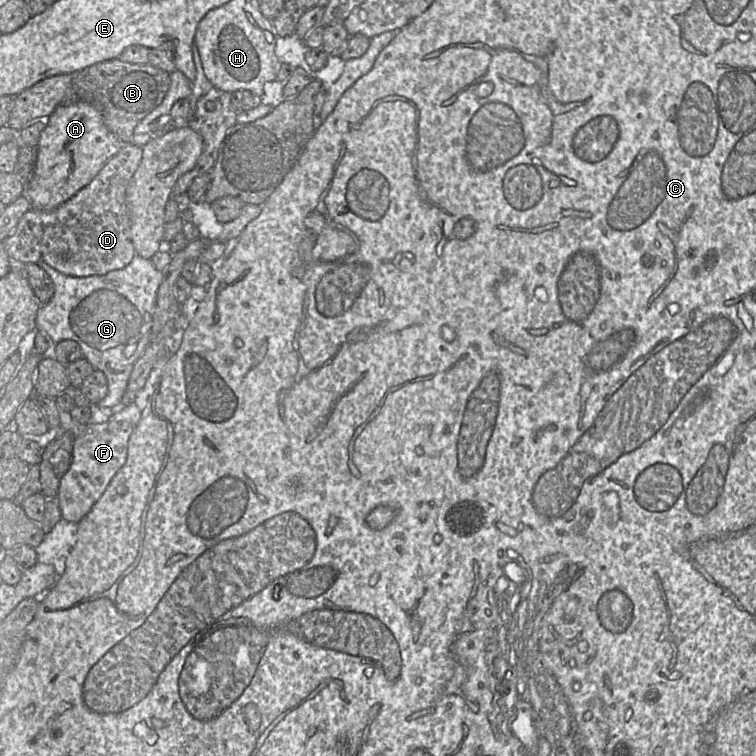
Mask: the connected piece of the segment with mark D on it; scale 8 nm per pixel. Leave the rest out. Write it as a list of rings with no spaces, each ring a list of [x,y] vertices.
[[[127,144],[84,188],[52,211],[30,209],[14,233],[1,241],[12,263],[44,262],[67,276],[104,275],[126,267],[136,255],[130,232],[126,189],[142,160],[142,149]]]

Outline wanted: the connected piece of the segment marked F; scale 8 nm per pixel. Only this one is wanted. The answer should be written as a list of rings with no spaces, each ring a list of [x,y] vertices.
[[[135,403],[119,407],[105,422],[87,424],[75,438],[70,468],[62,477],[55,497],[62,518],[78,523],[100,499],[112,478],[125,464],[129,439],[141,419],[141,410]]]

